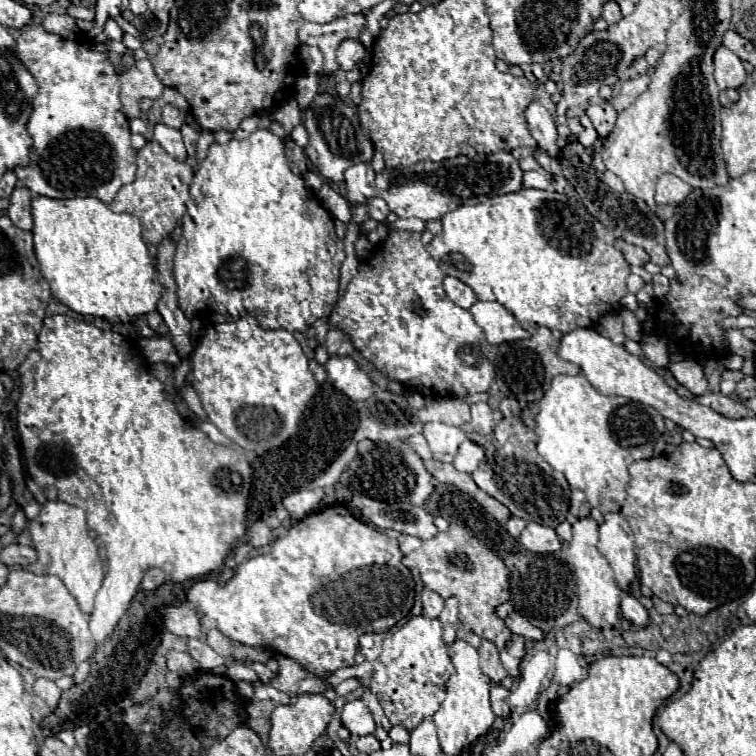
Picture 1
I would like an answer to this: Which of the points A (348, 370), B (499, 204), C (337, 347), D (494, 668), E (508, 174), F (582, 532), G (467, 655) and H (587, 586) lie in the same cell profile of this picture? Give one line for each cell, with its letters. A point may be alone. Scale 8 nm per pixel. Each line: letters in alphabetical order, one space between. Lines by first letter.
A
B
C
D
E
F H
G

